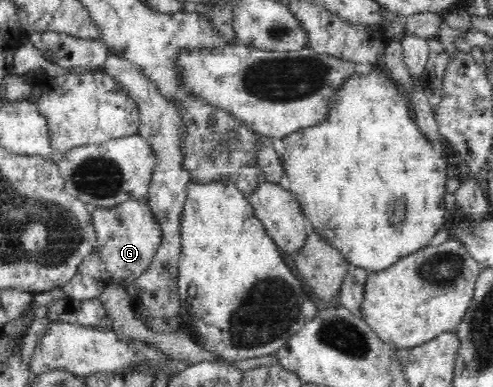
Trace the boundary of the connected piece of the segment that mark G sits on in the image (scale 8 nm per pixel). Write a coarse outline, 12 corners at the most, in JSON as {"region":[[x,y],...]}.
{"region":[[145,201],[91,208],[110,283],[145,272],[163,228]]}

